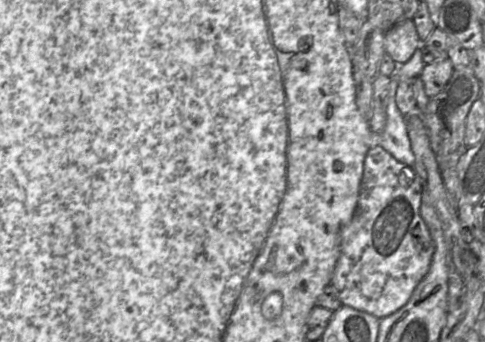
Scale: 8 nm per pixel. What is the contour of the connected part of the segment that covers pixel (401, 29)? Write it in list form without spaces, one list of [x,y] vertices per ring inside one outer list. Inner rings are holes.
[[[411,19],[399,22],[384,34],[385,53],[398,65],[406,63],[421,45]]]

